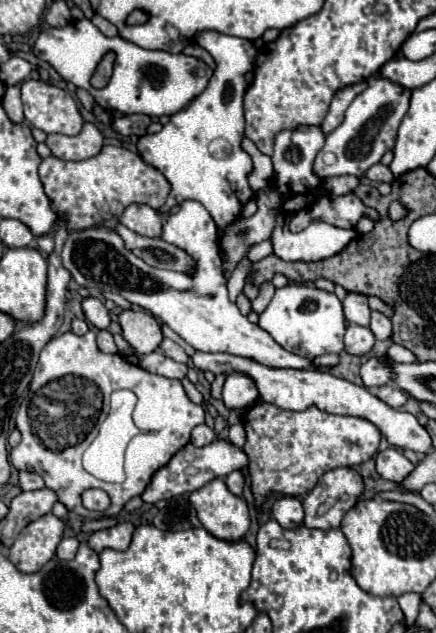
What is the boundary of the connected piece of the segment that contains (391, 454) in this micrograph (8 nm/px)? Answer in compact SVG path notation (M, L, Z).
M388 447L386 451L380 451L376 455L376 471L382 479L388 479L388 481L402 481L410 471L414 469L414 465L402 455L402 451L394 449L394 447Z

